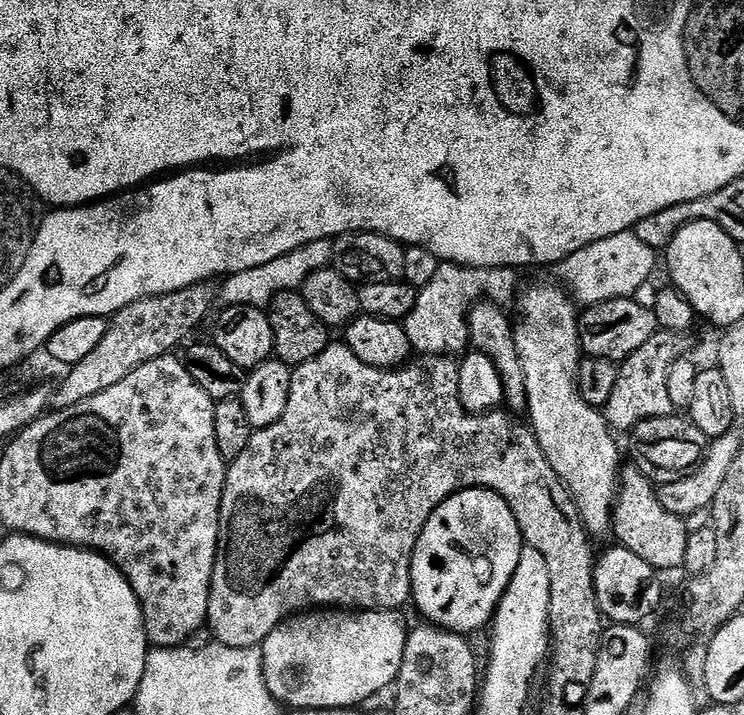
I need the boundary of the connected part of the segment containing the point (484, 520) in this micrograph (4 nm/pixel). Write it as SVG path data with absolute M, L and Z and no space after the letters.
M464 488L455 492L430 514L412 552L412 600L428 619L425 621L450 632L469 634L479 628L487 629L510 578L514 578L514 570L518 570L518 558L522 558L524 547L526 541L520 534L516 515L499 494L491 488Z

